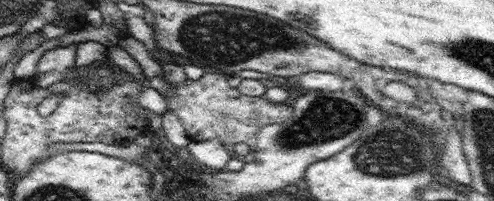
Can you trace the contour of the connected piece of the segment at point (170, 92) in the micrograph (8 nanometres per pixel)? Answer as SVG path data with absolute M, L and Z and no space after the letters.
M206 69L203 76L197 80L187 79L185 85L167 87L164 92L167 110L179 116L187 135L192 140L200 142L214 137L221 138L231 159L249 163L255 160L257 132L265 125L283 123L289 119L293 115L294 105L287 105L285 102L273 103L264 95L259 97L243 95L237 88L230 87L227 79L226 74Z

